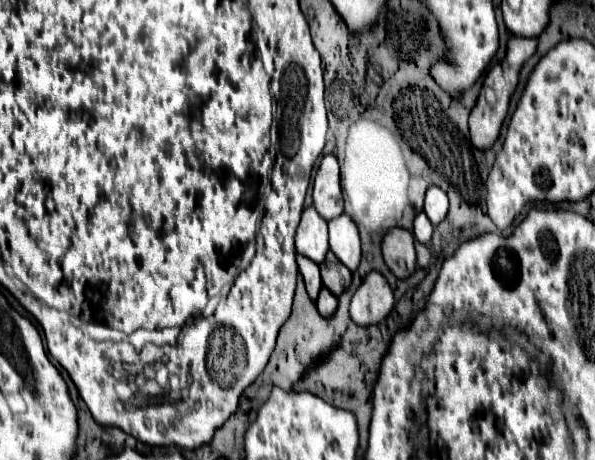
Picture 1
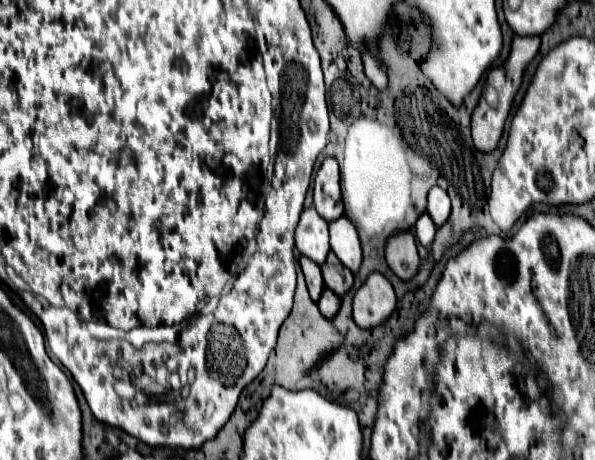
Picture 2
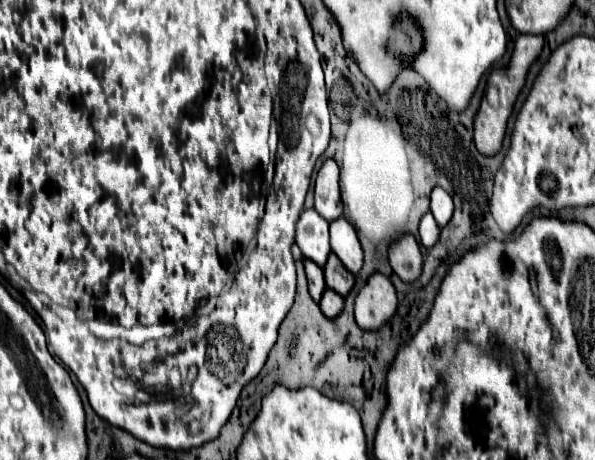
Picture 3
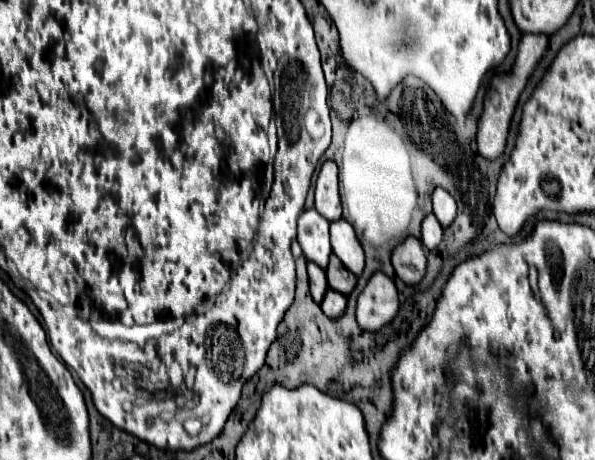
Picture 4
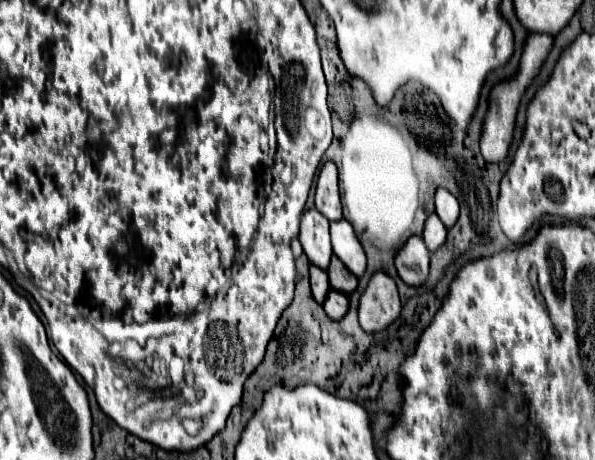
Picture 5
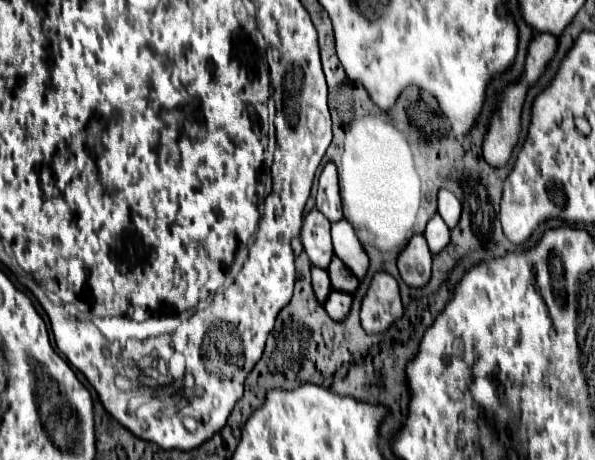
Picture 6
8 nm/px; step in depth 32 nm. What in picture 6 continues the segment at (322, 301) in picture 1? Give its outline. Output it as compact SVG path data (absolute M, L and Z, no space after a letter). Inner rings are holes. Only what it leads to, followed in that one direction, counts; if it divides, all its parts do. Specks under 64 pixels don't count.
M332 290L328 300L324 302L324 308L328 312L328 316L336 322L344 320L350 314L352 308L352 294L348 292L340 292L340 290Z

